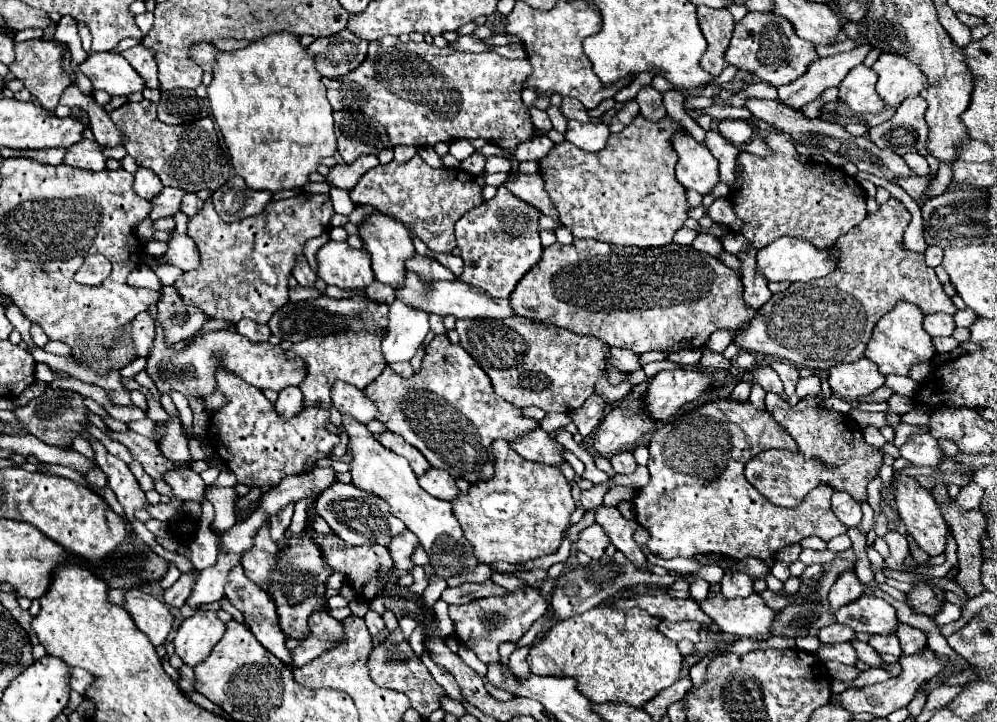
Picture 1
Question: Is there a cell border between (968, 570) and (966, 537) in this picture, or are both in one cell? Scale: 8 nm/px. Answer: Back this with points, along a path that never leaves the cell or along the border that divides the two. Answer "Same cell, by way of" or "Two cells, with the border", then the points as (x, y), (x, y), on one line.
Same cell, by way of (964, 554)

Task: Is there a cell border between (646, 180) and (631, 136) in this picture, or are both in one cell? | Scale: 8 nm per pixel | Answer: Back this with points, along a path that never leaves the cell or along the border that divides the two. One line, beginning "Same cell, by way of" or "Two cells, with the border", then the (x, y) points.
Same cell, by way of (640, 157)

